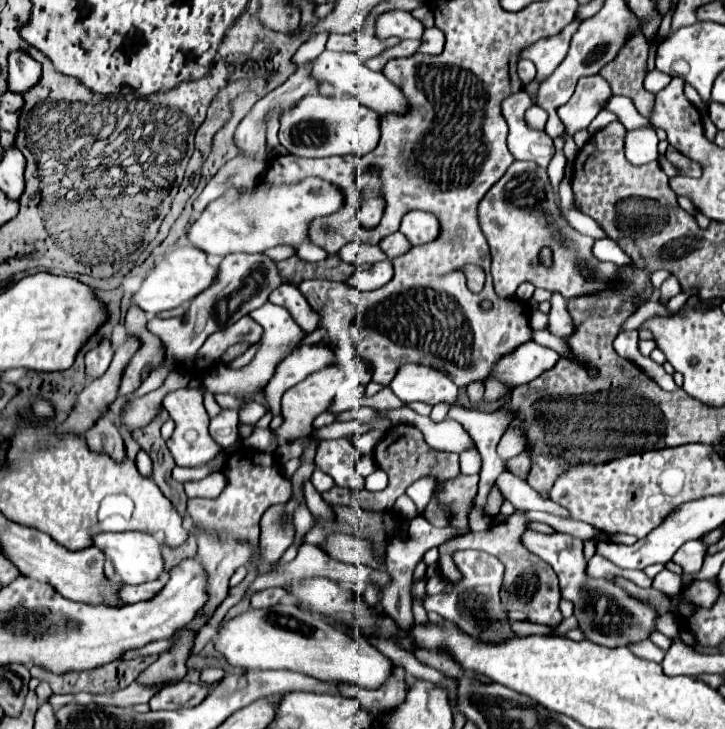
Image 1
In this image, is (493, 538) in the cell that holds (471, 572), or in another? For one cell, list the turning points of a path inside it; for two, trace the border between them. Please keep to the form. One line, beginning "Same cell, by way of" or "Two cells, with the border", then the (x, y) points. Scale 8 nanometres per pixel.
Two cells, with the border (455, 584), (462, 580), (457, 563), (454, 563), (454, 555), (458, 551), (483, 551), (497, 557), (505, 567), (499, 596), (501, 604), (507, 611)

